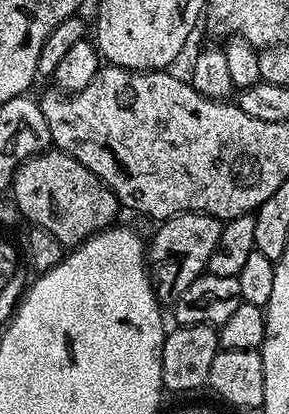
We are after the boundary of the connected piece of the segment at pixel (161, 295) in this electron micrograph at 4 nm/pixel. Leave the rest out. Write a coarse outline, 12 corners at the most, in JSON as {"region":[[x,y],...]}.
{"region":[[163,220],[148,243],[159,302],[174,303],[209,270],[223,222]]}

